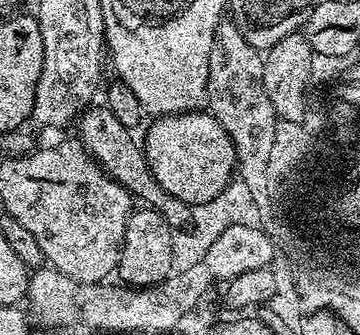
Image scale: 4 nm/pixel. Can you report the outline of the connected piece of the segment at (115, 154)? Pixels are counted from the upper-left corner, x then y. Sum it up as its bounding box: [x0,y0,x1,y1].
[77,106,163,204]

